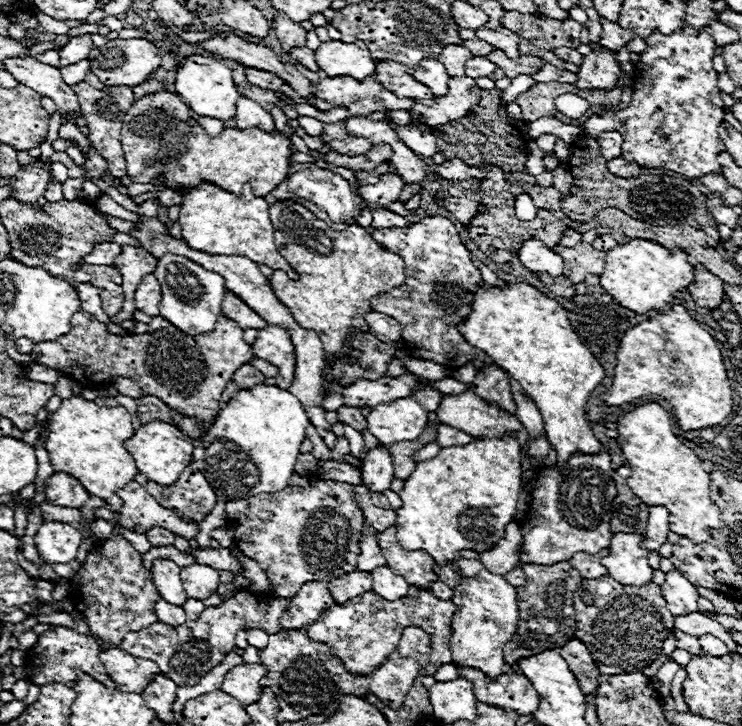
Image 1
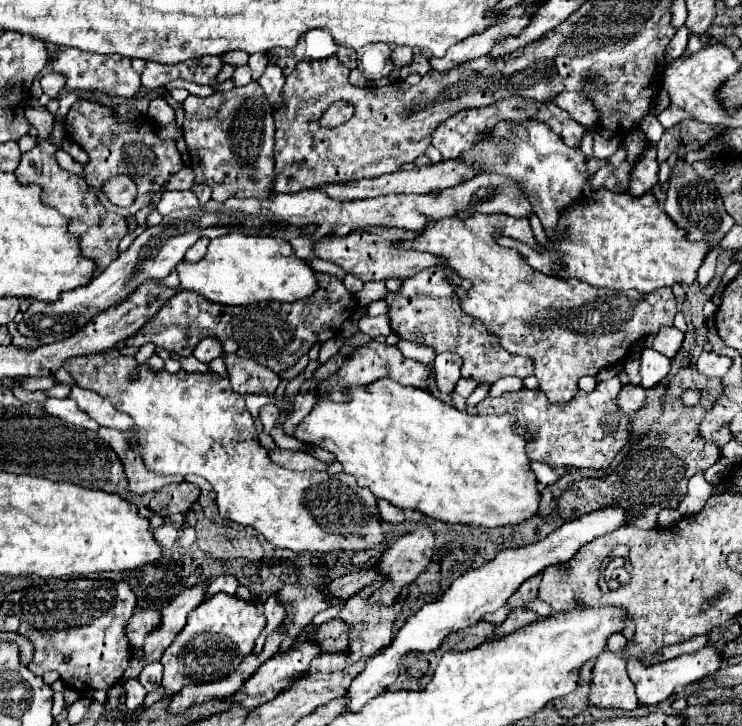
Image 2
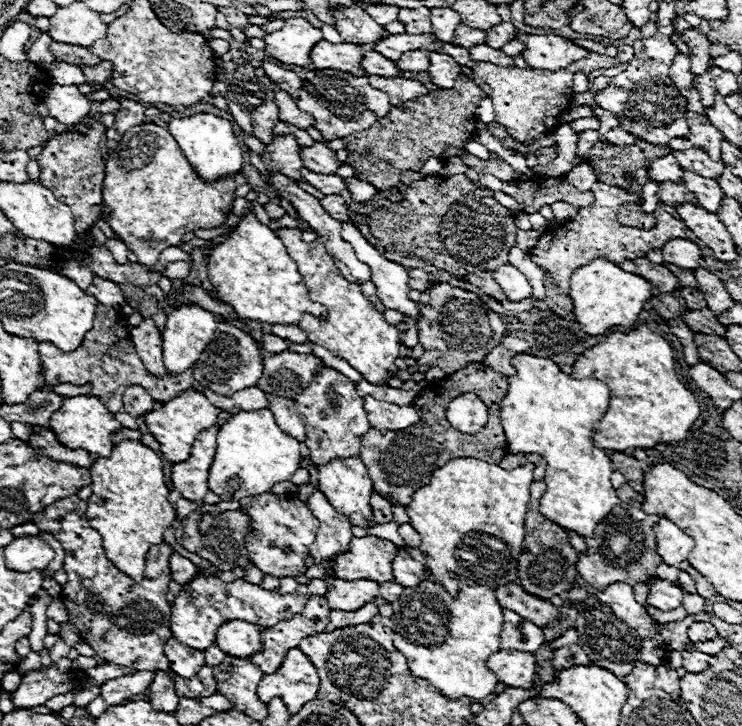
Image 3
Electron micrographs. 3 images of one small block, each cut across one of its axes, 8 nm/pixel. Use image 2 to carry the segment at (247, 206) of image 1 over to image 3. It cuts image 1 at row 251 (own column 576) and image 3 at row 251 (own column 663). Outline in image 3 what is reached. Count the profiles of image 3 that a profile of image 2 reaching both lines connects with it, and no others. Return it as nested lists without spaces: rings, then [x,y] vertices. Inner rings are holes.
[[[246,212],[228,238],[212,248],[206,256],[206,270],[208,280],[216,286],[222,300],[232,304],[242,318],[270,324],[298,324],[302,312],[310,312],[326,320],[326,308],[310,300],[304,278],[286,252],[284,242],[274,230],[260,224],[252,212]]]

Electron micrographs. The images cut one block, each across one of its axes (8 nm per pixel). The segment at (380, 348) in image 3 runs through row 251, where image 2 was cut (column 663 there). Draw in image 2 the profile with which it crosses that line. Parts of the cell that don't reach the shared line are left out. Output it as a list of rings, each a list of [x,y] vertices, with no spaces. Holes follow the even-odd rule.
[[[472,214],[466,220],[458,216],[442,218],[438,222],[430,220],[426,228],[416,234],[416,238],[394,242],[394,246],[440,256],[446,268],[450,268],[456,276],[472,282],[470,290],[464,290],[462,286],[456,288],[456,294],[462,300],[460,304],[464,312],[468,312],[470,316],[476,316],[488,328],[492,336],[500,338],[500,344],[508,352],[528,356],[534,360],[534,368],[536,368],[534,376],[538,378],[540,390],[546,394],[550,402],[568,402],[578,390],[578,380],[582,376],[586,374],[594,376],[600,368],[610,366],[618,362],[620,358],[626,358],[632,342],[636,342],[640,336],[644,338],[648,334],[656,334],[660,326],[672,326],[672,318],[678,312],[678,304],[674,300],[672,288],[660,288],[650,294],[636,292],[636,290],[616,292],[612,288],[594,288],[584,282],[558,280],[556,276],[544,276],[542,272],[536,272],[532,266],[528,266],[526,258],[518,250],[500,246],[496,242],[498,236],[518,238],[536,248],[536,240],[534,240],[528,218],[512,218],[506,214],[488,214],[488,216]]]

